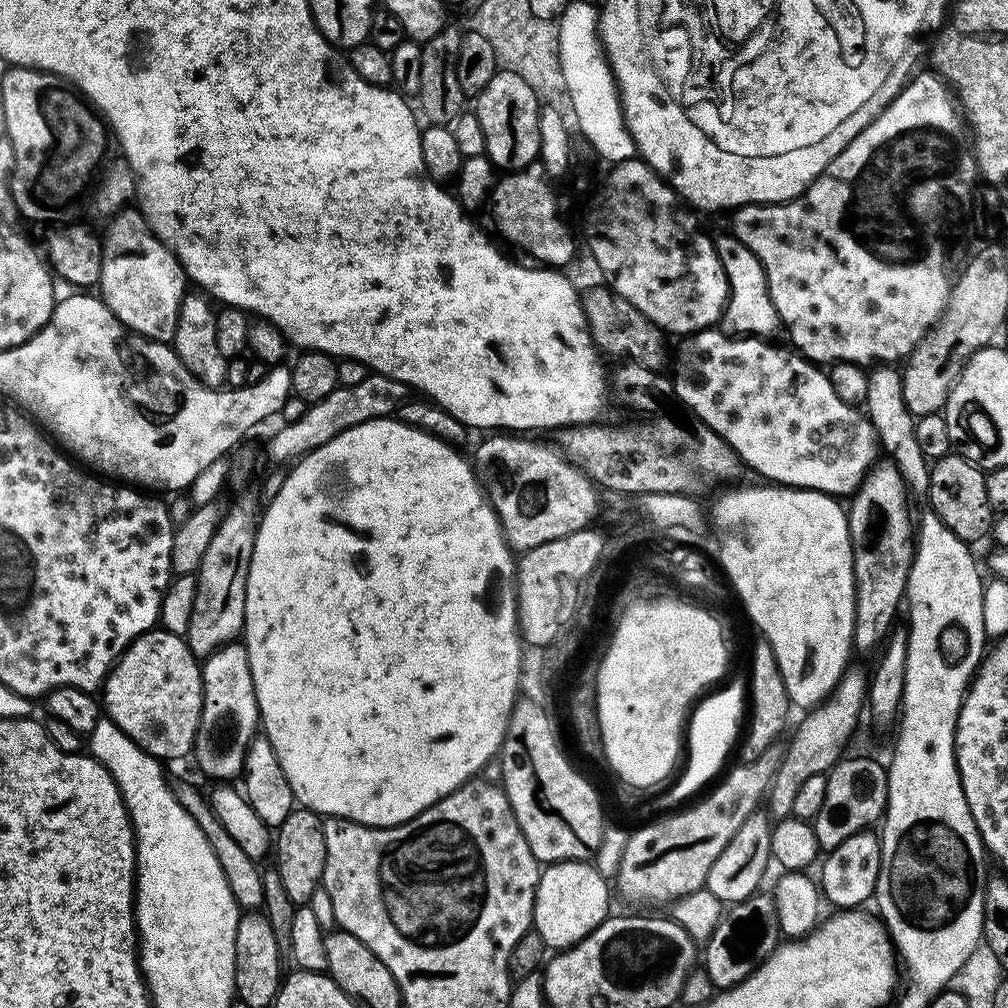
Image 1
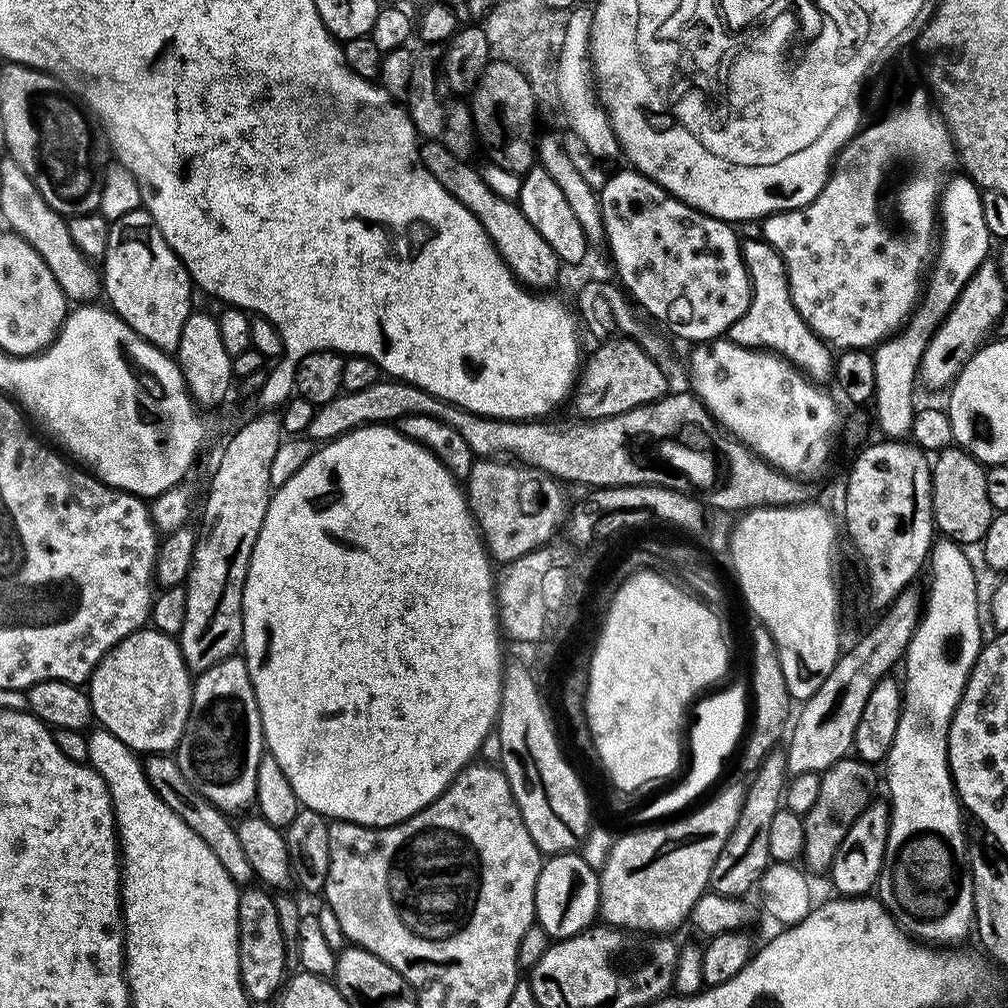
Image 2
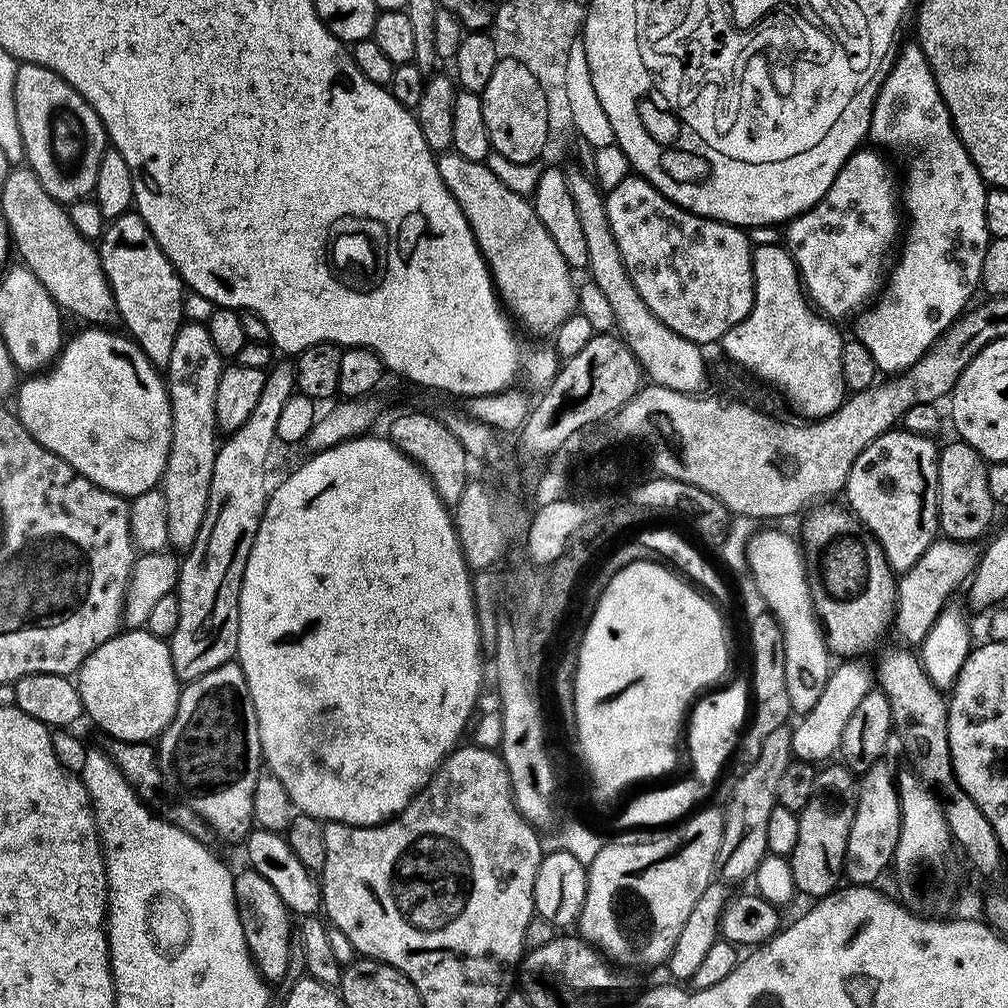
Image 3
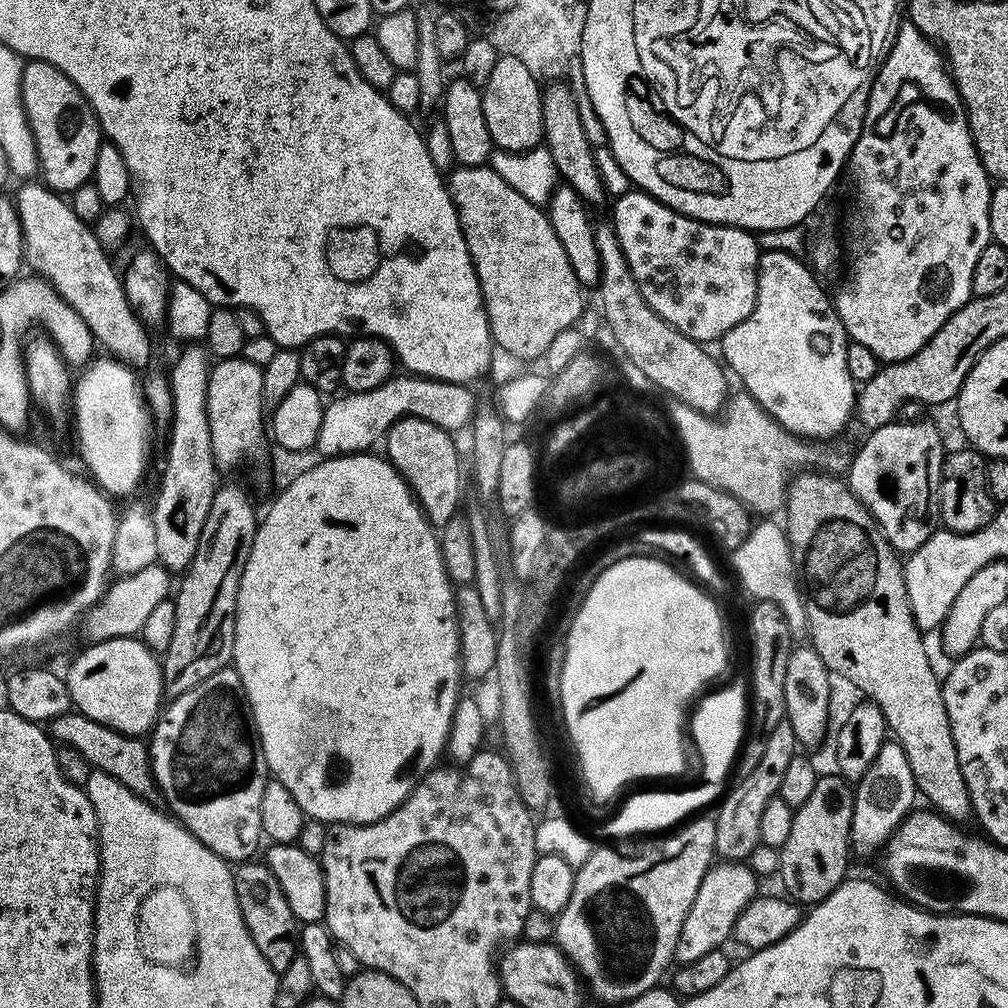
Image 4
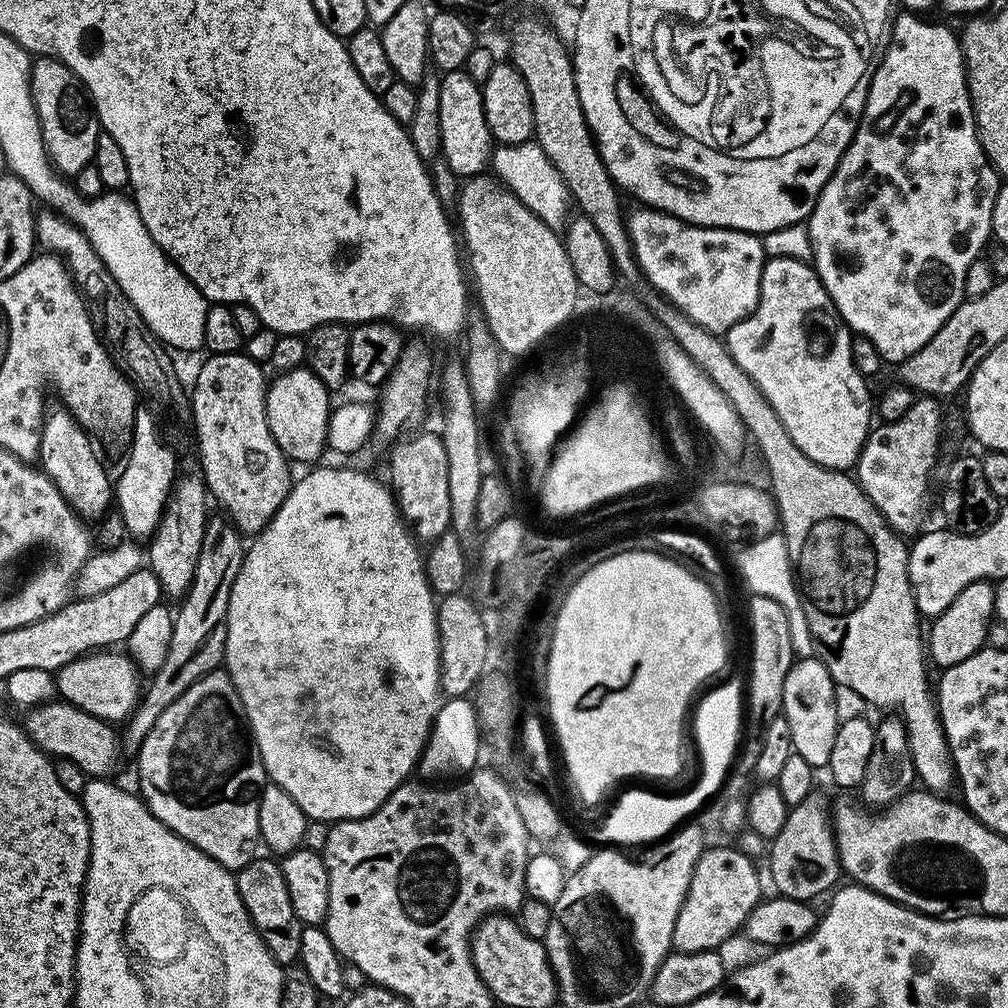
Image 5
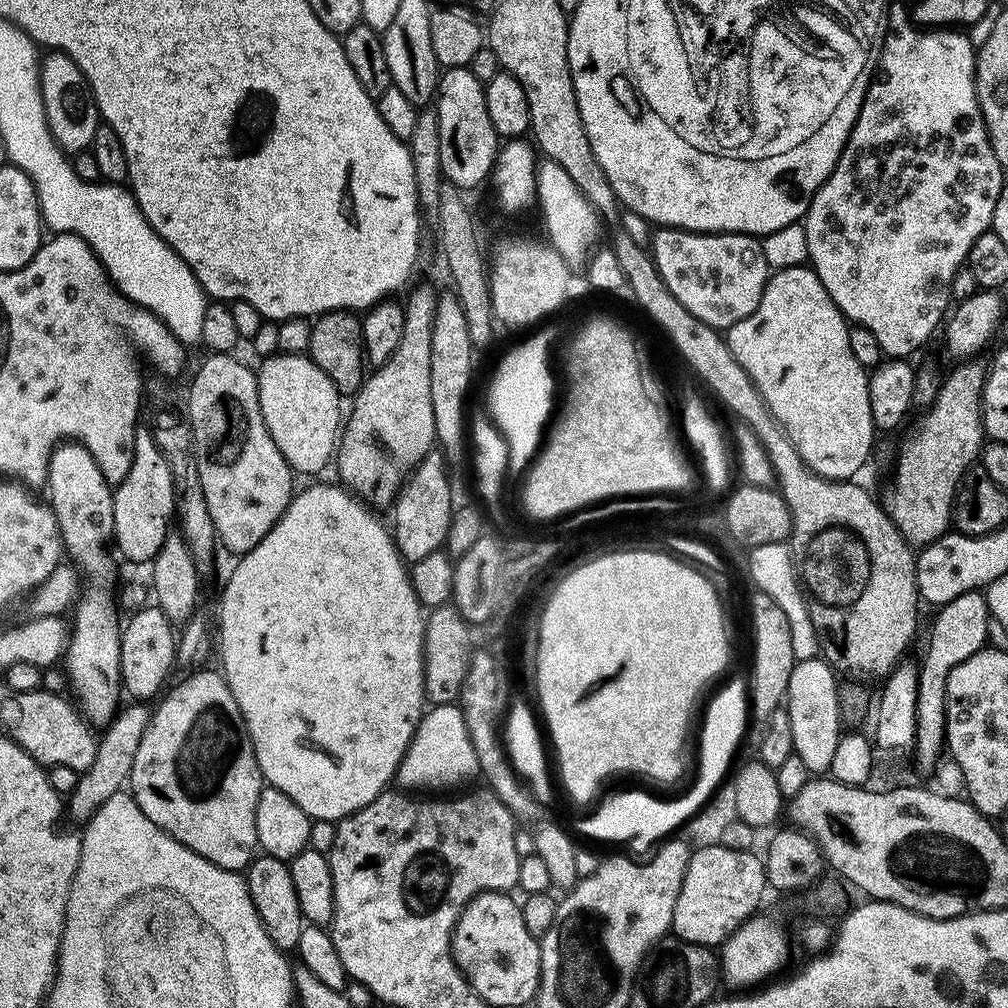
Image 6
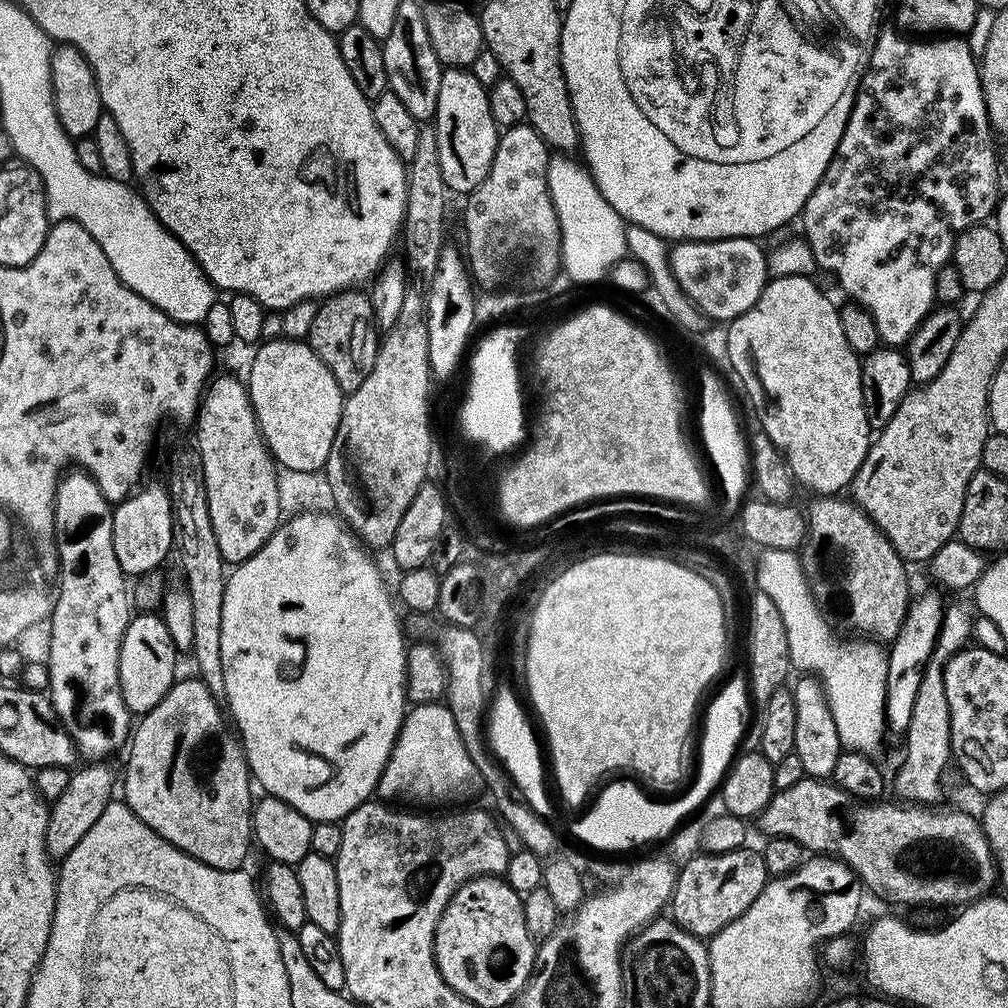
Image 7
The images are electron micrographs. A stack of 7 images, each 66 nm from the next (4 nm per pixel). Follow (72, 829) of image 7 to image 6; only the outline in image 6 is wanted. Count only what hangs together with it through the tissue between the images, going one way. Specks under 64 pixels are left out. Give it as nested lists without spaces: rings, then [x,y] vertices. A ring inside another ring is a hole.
[[[128,702],[119,709],[111,723],[103,729],[96,747],[96,758],[86,771],[79,773],[74,790],[67,797],[66,812],[79,822],[87,822],[90,817],[115,792],[121,791],[129,783],[134,754],[138,754],[138,745],[142,742],[142,734],[146,734],[146,726],[150,726],[153,709],[144,702]]]

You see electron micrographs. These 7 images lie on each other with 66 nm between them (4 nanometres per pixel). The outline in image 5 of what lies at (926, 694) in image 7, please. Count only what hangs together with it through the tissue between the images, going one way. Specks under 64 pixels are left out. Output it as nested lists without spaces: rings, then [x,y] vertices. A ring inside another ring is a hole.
[[[989,581],[974,582],[966,586],[966,590],[962,590],[962,594],[958,594],[958,598],[954,598],[954,602],[950,602],[946,610],[942,610],[942,614],[934,617],[931,621],[932,629],[929,632],[927,629],[926,632],[926,652],[931,663],[937,664],[937,669],[958,666],[958,662],[970,658],[970,654],[985,647],[987,640],[984,639],[988,636],[988,627],[994,623],[996,591],[997,589]]]

